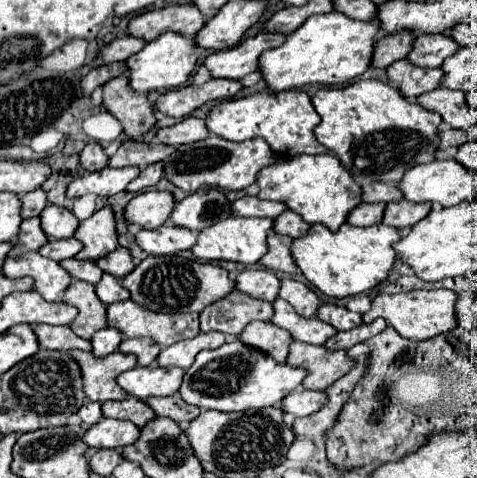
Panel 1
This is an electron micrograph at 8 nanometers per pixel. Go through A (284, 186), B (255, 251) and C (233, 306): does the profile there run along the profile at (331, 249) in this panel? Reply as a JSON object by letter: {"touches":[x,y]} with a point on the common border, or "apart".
{"A":{"touches":[328,228]},"B":"apart","C":"apart"}

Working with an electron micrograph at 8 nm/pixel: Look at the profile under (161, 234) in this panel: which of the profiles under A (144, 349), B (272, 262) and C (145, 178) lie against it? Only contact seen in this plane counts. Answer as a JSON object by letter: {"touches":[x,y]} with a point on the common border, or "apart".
{"A":"apart","B":"apart","C":"apart"}

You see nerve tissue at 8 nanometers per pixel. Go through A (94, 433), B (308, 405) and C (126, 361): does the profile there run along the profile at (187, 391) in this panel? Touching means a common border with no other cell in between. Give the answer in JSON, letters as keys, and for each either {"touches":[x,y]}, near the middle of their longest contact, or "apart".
{"A":"apart","B":{"touches":[288,393]},"C":"apart"}

